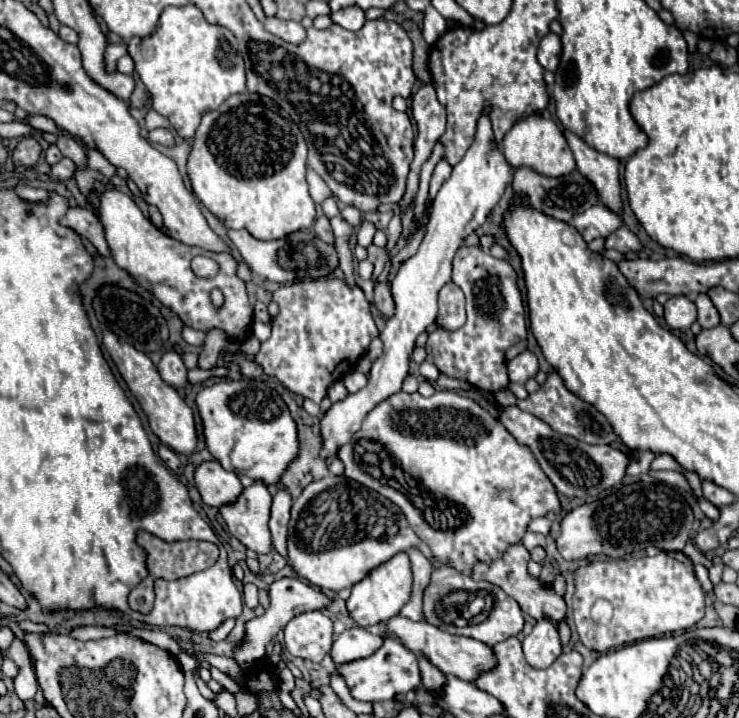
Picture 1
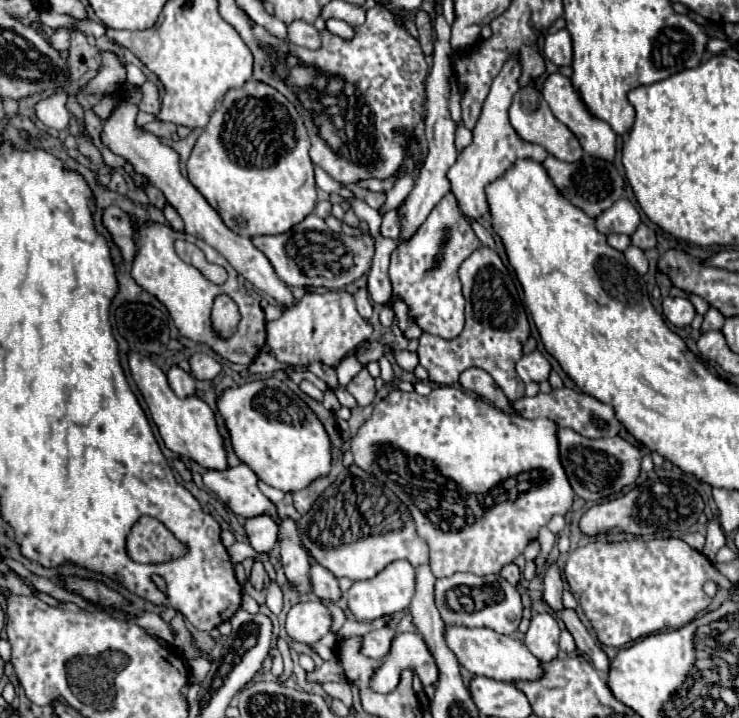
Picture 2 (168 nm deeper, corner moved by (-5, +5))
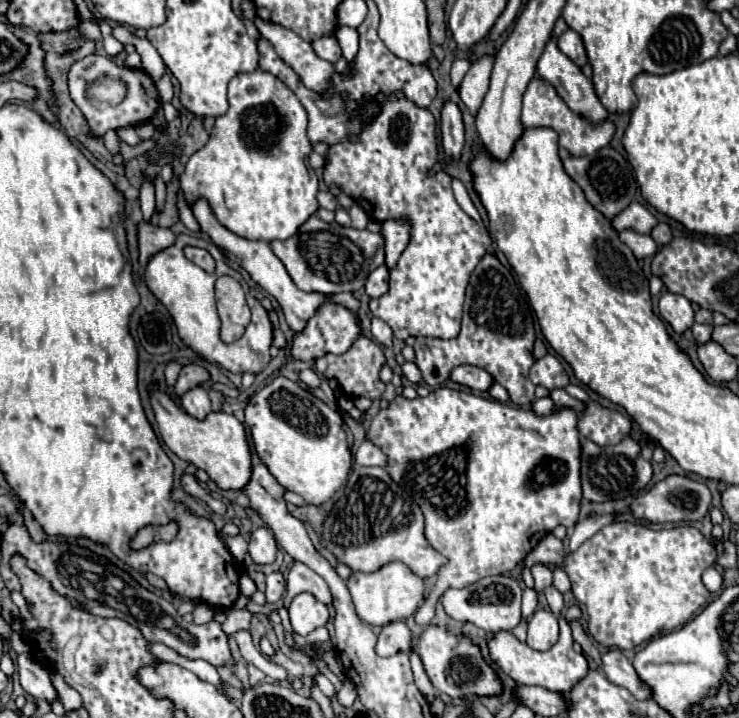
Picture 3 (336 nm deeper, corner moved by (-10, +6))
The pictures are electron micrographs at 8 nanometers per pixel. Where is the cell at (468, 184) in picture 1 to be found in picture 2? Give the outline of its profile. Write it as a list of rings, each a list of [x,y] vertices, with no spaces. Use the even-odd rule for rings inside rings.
[[[511,56],[503,64],[503,70],[495,76],[495,80],[491,84],[491,92],[483,102],[481,116],[473,128],[473,142],[459,154],[457,162],[451,166],[451,170],[447,174],[449,182],[451,182],[451,192],[457,198],[459,210],[467,218],[477,220],[481,214],[487,212],[489,206],[487,206],[487,198],[485,198],[485,186],[489,182],[497,180],[513,164],[513,160],[531,158],[531,160],[543,162],[549,156],[549,152],[543,146],[521,140],[521,136],[513,130],[513,126],[509,122],[509,106],[513,102],[513,96],[521,88],[519,78],[521,78],[521,62],[517,56]]]

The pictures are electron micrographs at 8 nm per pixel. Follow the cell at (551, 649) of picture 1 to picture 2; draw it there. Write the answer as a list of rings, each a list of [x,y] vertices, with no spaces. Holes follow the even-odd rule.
[[[543,612],[531,618],[531,626],[525,634],[525,646],[543,662],[553,660],[559,654],[559,624],[553,614]]]

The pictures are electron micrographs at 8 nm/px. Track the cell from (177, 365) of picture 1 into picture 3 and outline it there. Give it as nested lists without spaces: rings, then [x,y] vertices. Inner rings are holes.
[[[202,387],[188,389],[180,397],[180,405],[186,413],[190,413],[192,417],[198,417],[198,419],[202,419],[202,417],[206,417],[206,413],[210,413],[210,399]]]

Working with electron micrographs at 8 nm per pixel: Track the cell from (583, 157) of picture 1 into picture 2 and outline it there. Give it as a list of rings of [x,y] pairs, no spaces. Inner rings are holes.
[[[555,72],[555,74],[549,74],[545,80],[543,80],[543,96],[551,108],[551,112],[579,138],[583,150],[591,156],[597,156],[597,158],[603,158],[603,160],[613,160],[615,158],[615,132],[611,130],[611,126],[601,120],[601,118],[595,118],[589,108],[585,106],[585,102],[581,100],[581,96],[577,94],[577,90],[573,88],[571,84],[571,78]]]

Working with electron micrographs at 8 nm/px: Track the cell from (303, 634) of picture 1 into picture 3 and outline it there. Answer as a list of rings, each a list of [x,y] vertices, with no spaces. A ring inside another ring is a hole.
[[[300,593],[298,597],[294,597],[288,607],[288,613],[290,613],[290,623],[294,631],[300,635],[308,635],[318,627],[324,627],[330,619],[328,607],[322,605],[310,593]]]

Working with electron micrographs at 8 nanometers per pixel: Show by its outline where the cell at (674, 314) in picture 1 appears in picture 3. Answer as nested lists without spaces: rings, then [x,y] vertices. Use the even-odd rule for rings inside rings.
[[[664,293],[658,303],[660,317],[670,323],[670,327],[676,333],[684,333],[694,325],[694,309],[692,303],[684,295],[676,293]]]

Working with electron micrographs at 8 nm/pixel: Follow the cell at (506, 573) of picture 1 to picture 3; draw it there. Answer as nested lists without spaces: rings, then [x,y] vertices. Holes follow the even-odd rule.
[[[620,649],[602,653],[602,665],[600,665],[600,669],[604,671],[604,675],[612,683],[616,683],[620,687],[626,687],[634,697],[638,697],[638,699],[648,699],[650,697],[648,689],[642,685],[642,681],[638,681],[638,675],[634,673],[634,667],[622,655]]]

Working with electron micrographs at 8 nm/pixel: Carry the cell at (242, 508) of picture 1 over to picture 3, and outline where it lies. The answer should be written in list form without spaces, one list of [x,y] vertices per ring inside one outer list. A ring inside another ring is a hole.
[[[256,529],[252,531],[248,553],[254,559],[254,563],[272,563],[278,553],[278,545],[274,535],[268,529]]]

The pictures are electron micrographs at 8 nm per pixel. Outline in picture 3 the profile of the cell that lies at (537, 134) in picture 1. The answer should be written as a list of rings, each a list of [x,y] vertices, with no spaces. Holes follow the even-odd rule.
[[[540,77],[532,79],[526,93],[524,93],[524,105],[522,105],[520,119],[522,119],[522,125],[526,129],[530,129],[530,127],[550,127],[550,129],[554,129],[560,135],[558,145],[568,149],[570,155],[574,155],[574,157],[584,157],[584,155],[596,153],[598,149],[606,147],[610,143],[612,135],[614,135],[614,125],[610,121],[604,121],[602,125],[592,125],[584,117],[572,113],[566,107],[566,103],[560,99],[556,89],[548,81],[542,81]]]

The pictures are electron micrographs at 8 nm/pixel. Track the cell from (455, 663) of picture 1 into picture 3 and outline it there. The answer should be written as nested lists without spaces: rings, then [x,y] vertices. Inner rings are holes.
[[[553,585],[546,587],[543,593],[552,613],[558,619],[558,643],[552,649],[542,653],[542,651],[530,649],[526,643],[518,641],[510,631],[498,631],[488,639],[488,655],[490,655],[492,665],[498,667],[500,671],[504,671],[506,675],[510,675],[516,683],[520,683],[520,685],[540,685],[544,689],[560,693],[560,691],[572,689],[586,675],[588,663],[586,663],[584,655],[580,655],[572,649],[574,639],[572,639],[572,633],[570,633],[570,625],[564,617],[560,616],[560,611],[564,606],[563,595]]]

